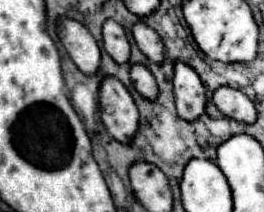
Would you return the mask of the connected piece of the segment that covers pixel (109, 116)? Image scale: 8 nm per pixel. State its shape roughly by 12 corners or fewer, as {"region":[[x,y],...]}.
{"region":[[114,77],[102,81],[100,115],[116,141],[138,131],[138,107]]}

